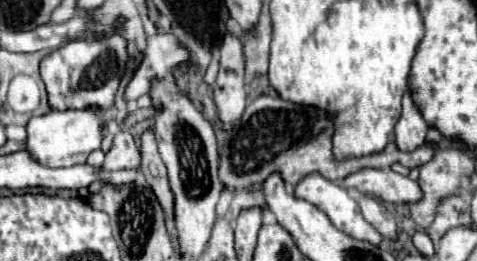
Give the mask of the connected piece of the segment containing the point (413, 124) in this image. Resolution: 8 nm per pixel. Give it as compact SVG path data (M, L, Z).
M407 89L403 95L403 113L401 113L401 119L397 121L397 127L395 127L397 147L401 151L417 149L419 145L425 143L427 129L429 129L429 125L421 117L421 111L417 109L417 103L413 101L411 89Z

